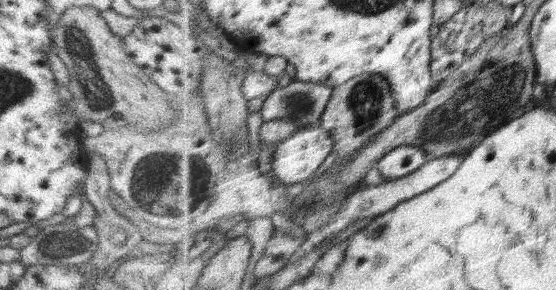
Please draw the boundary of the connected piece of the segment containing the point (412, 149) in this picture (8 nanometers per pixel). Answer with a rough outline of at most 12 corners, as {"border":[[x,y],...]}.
{"border":[[403,145],[377,165],[386,181],[420,169],[430,154]]}

